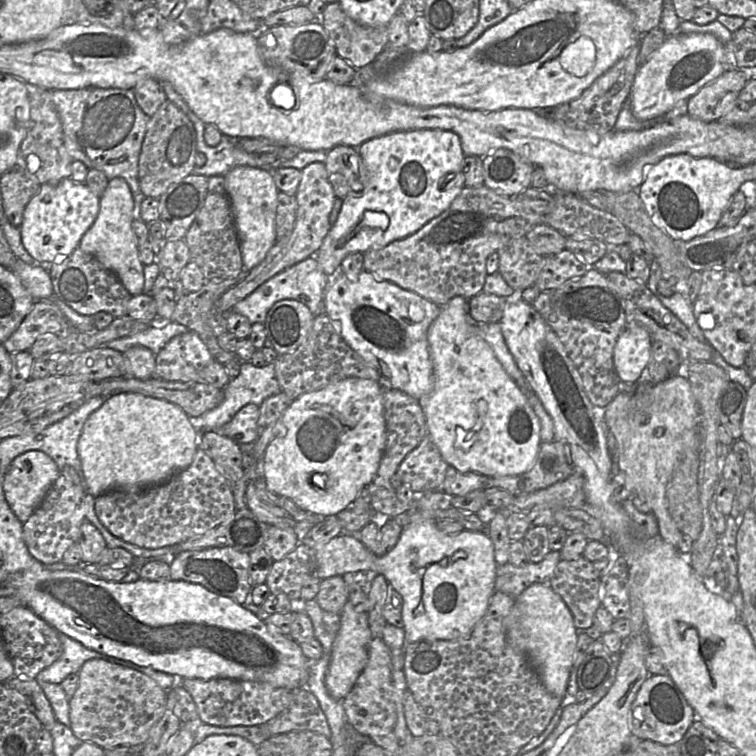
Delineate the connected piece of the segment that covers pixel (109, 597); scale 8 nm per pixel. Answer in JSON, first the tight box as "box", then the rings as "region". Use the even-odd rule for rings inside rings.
{"box":[3,569,310,688],"region":[[[44,569],[40,572],[23,571],[10,576],[3,584],[13,587],[19,593],[20,602],[35,615],[52,626],[58,633],[79,642],[84,647],[121,660],[129,661],[141,667],[170,674],[174,679],[234,679],[243,681],[267,682],[277,687],[303,688],[306,686],[310,673],[310,660],[303,654],[300,645],[289,635],[273,632],[255,614],[238,604],[233,599],[210,592],[205,587],[185,581],[153,582],[143,579],[132,583],[112,583],[83,572],[51,571]]]}

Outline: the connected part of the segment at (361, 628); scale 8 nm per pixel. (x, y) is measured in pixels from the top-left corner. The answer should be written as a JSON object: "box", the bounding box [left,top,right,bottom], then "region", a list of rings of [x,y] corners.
{"box":[325,600,373,699],"region":[[[348,600],[340,613],[340,628],[332,646],[332,657],[325,675],[325,685],[335,699],[344,699],[368,663],[369,644],[373,639],[367,612],[359,612]]]}

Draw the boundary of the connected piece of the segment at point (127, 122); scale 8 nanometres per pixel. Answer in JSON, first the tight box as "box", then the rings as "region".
{"box":[51,87,150,219],"region":[[[88,87],[81,89],[58,89],[51,91],[51,100],[56,108],[64,133],[64,144],[73,160],[83,162],[89,169],[102,171],[108,180],[121,177],[129,185],[133,199],[134,219],[140,219],[140,206],[145,199],[138,180],[138,161],[142,142],[150,117],[136,102],[133,89]]]}

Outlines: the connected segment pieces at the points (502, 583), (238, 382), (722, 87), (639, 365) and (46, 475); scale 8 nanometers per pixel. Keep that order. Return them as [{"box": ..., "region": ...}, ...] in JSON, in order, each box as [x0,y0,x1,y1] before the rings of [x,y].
[{"box":[495,550,561,598],"region":[[[550,550],[538,563],[527,562],[518,567],[511,563],[497,565],[495,590],[517,598],[534,583],[548,583],[561,560],[560,551]]]},{"box":[196,362,281,431],"region":[[[242,362],[240,374],[230,379],[223,388],[222,402],[196,419],[196,429],[201,431],[216,431],[227,424],[245,405],[262,402],[281,392],[275,373],[274,362],[258,368],[250,362]]]},{"box":[687,69,747,122],"region":[[[742,69],[725,71],[687,100],[688,115],[705,122],[719,120],[733,106],[747,82]]]},{"box":[613,322,651,384],"region":[[[627,322],[617,338],[613,362],[617,376],[626,384],[638,384],[650,359],[651,335],[641,325]]]},{"box":[3,451,60,523],"region":[[[28,451],[17,456],[5,475],[3,493],[6,502],[21,523],[27,522],[60,476],[56,463],[41,451]]]}]

